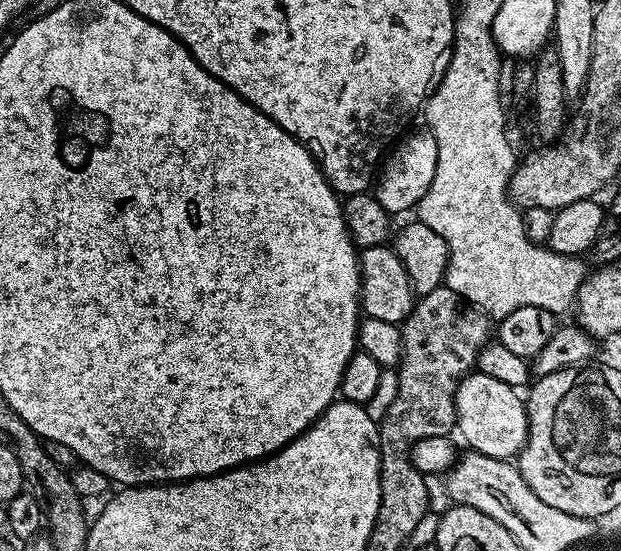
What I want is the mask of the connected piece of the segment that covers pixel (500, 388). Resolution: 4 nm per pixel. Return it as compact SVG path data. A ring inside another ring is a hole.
M482 371L466 374L455 393L455 427L458 432L461 430L468 450L506 461L518 458L528 439L529 425L526 400L517 395L518 388L503 385L503 381L495 381L495 377L487 377Z

